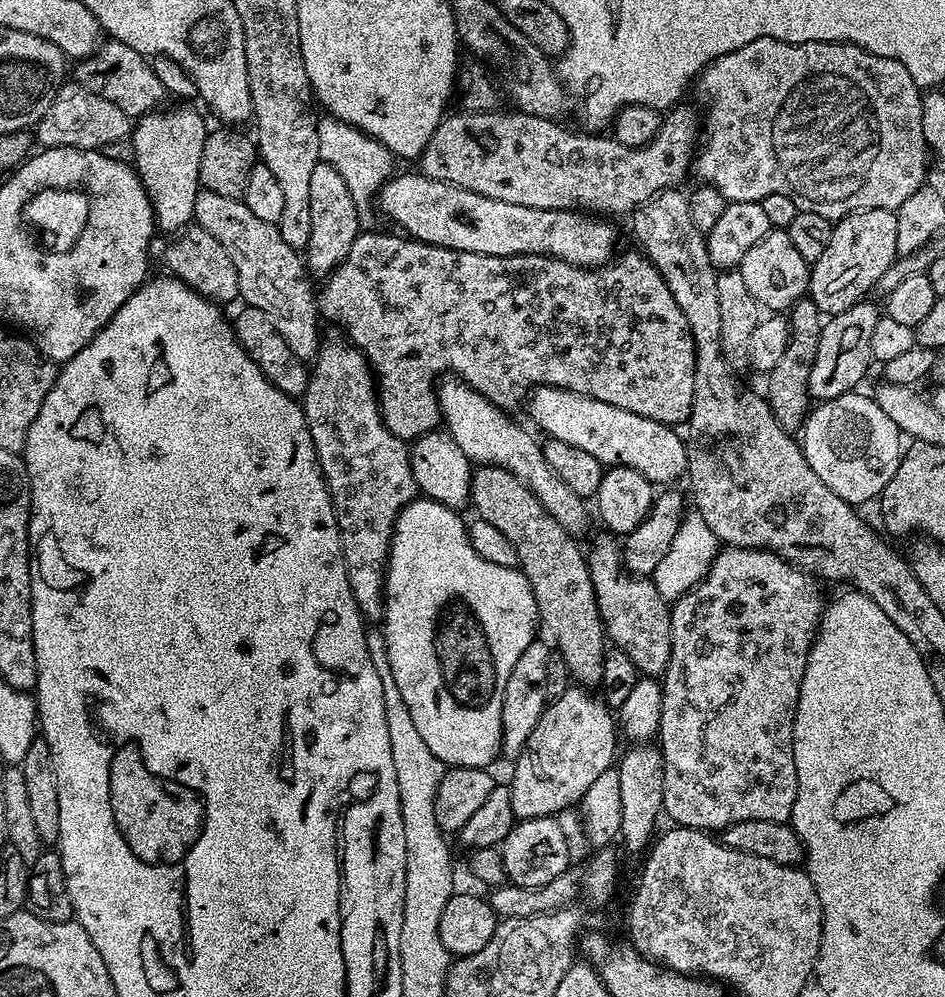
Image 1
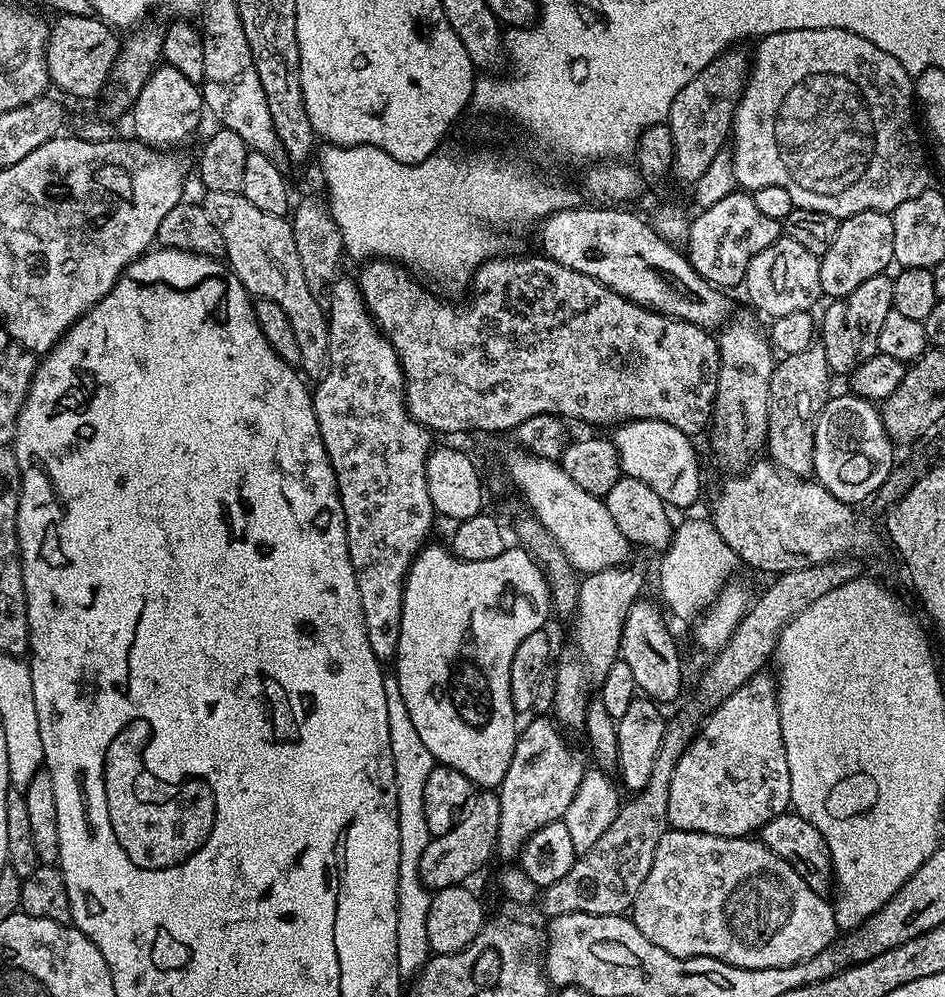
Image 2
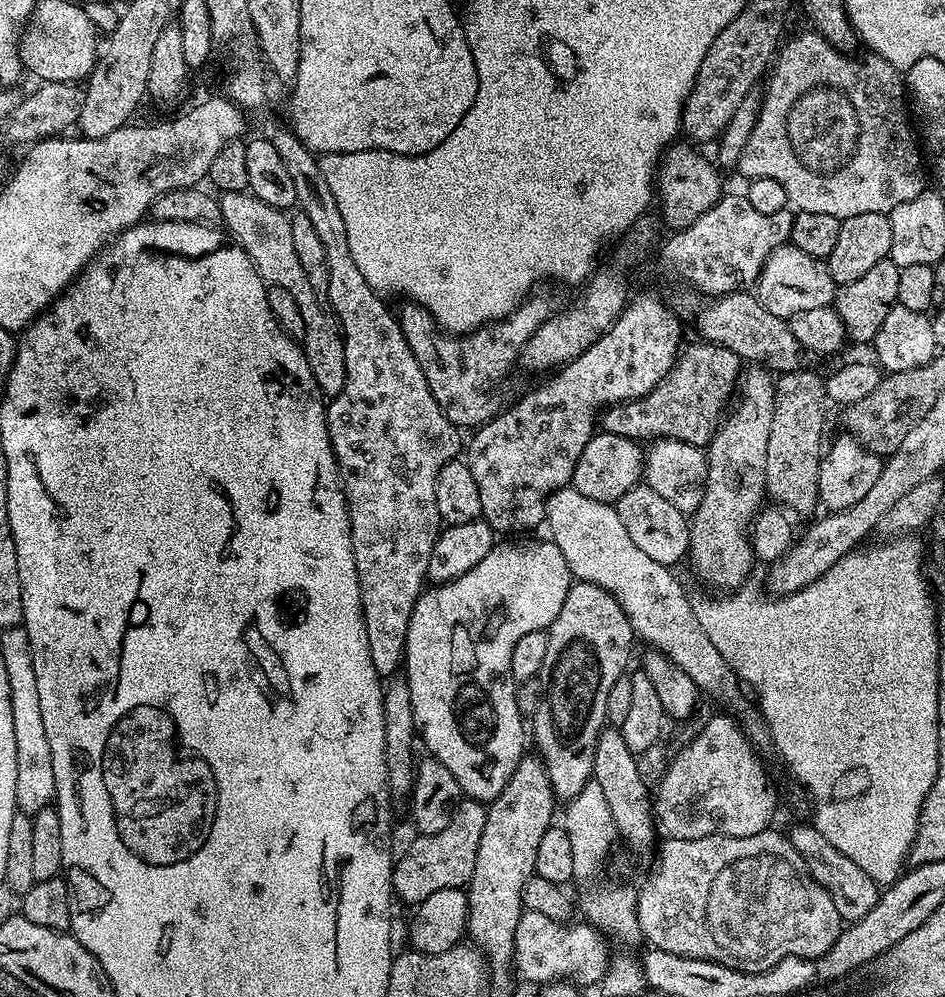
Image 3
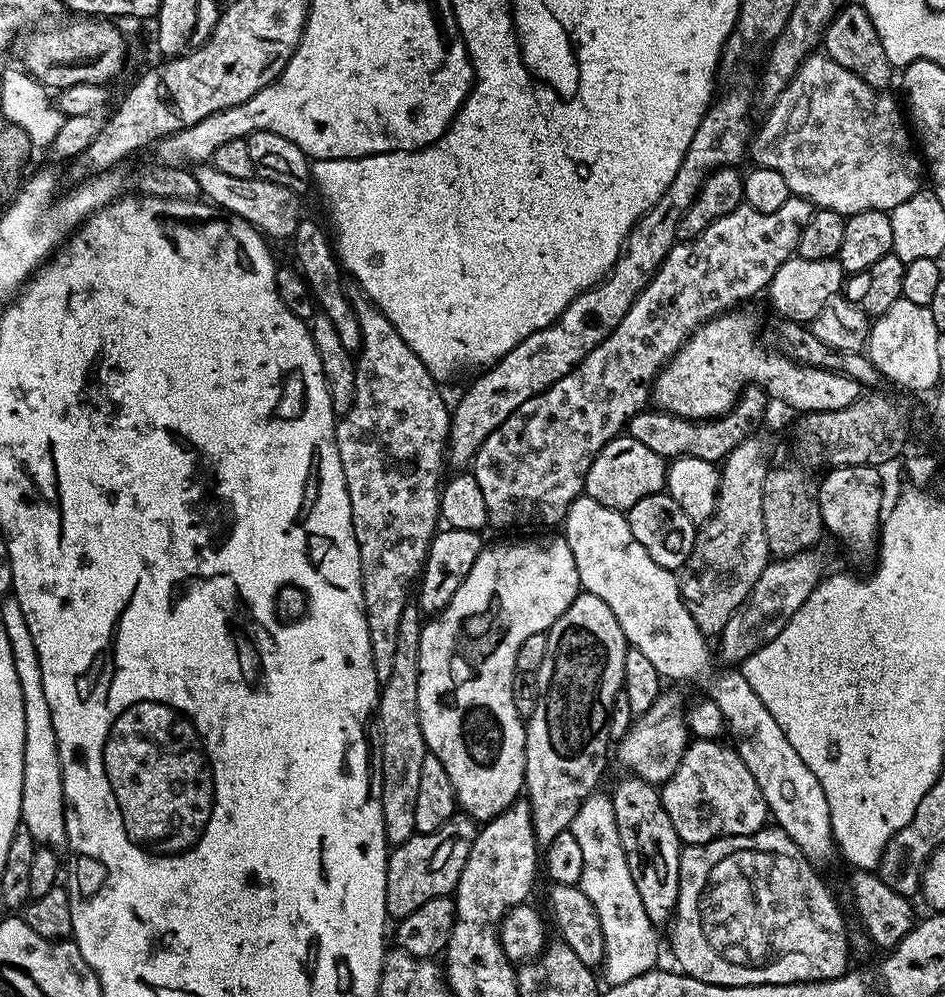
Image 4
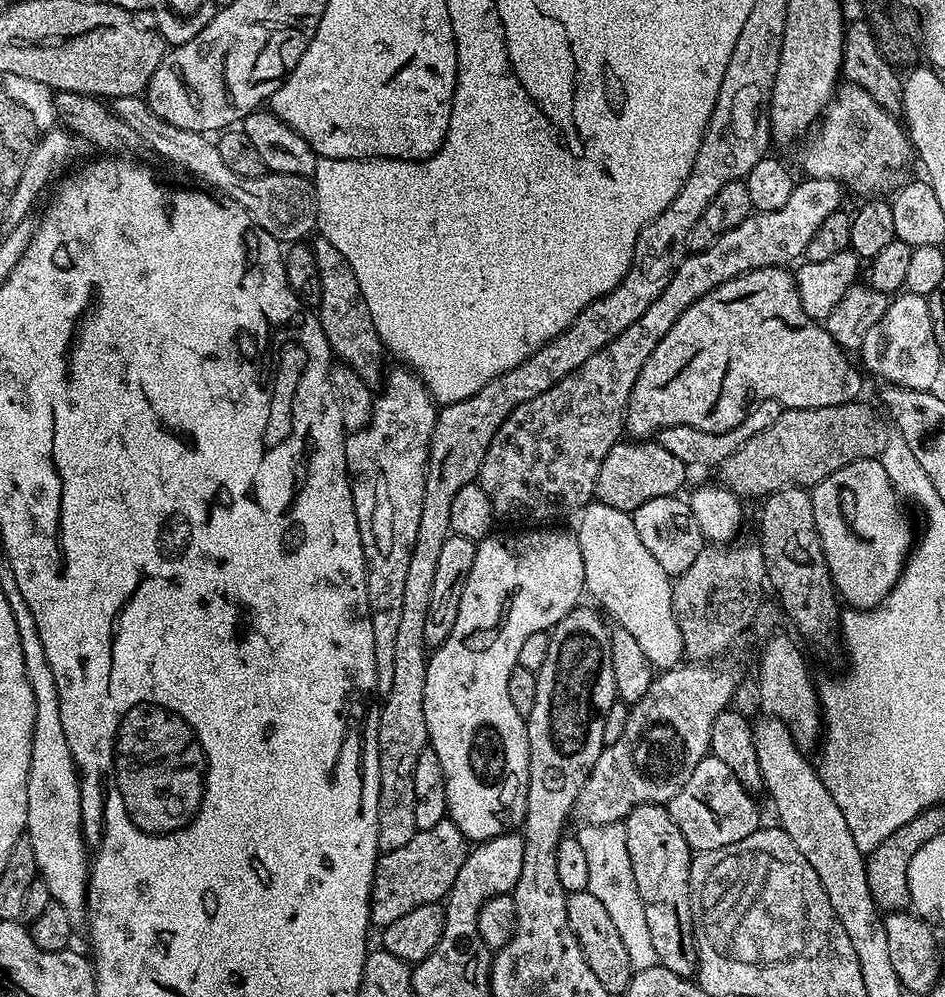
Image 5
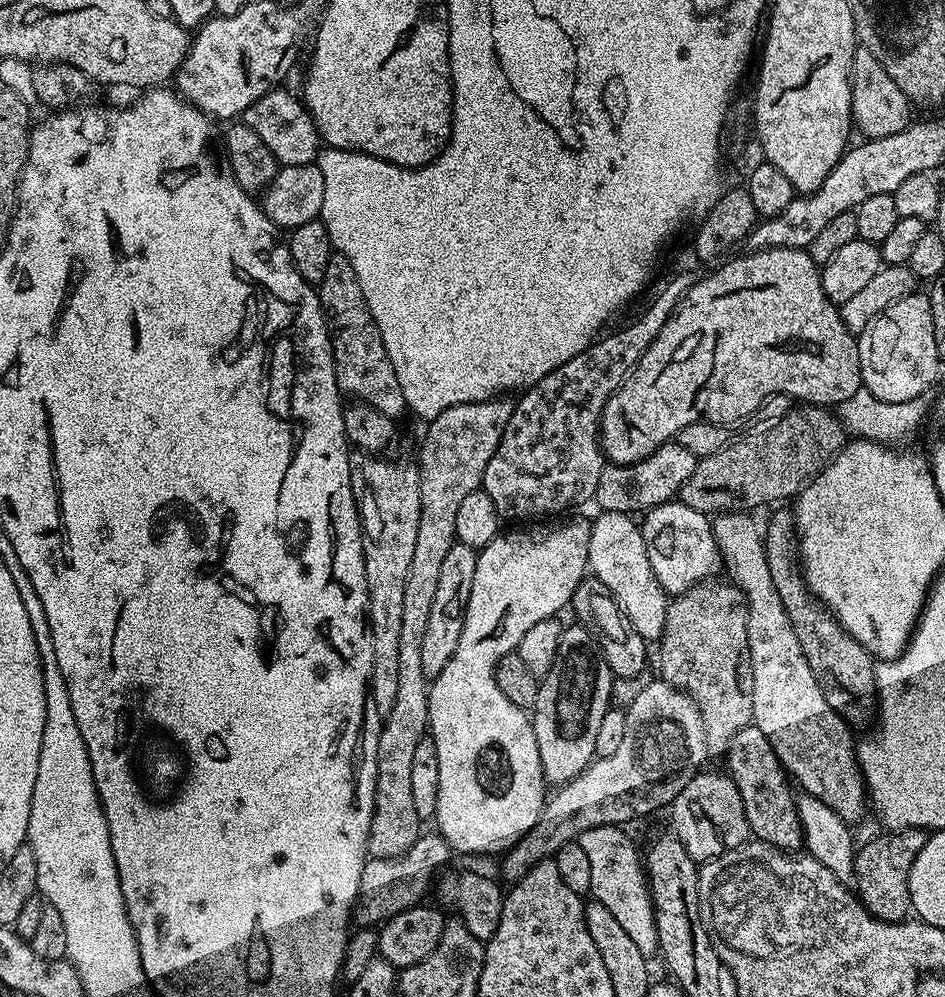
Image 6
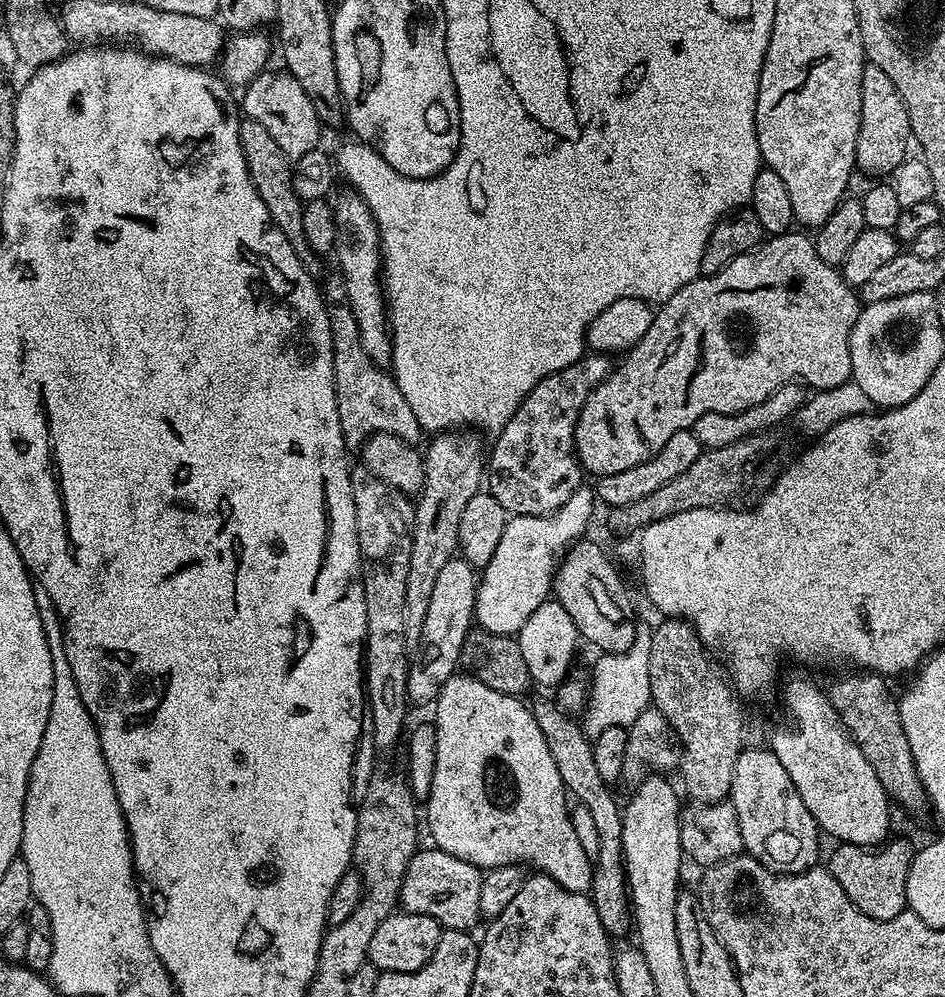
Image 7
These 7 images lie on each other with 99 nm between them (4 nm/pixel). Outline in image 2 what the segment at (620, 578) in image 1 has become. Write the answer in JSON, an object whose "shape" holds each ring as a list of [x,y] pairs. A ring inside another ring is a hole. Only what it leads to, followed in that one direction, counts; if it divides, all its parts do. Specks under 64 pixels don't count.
{"shape":[[[637,599],[626,614],[626,622],[622,626],[619,659],[630,665],[637,689],[643,695],[661,706],[667,706],[671,700],[679,698],[680,691],[684,688],[684,664],[680,661],[680,648],[676,645],[667,622],[664,621],[665,613],[661,605],[651,604],[644,599]]]}

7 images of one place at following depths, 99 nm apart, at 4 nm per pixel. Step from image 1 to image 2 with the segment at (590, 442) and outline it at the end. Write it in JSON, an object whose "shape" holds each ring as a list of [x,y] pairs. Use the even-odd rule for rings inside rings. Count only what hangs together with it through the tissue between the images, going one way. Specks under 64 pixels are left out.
{"shape":[[[629,420],[626,424],[621,424],[615,429],[614,434],[611,433],[610,439],[618,450],[618,458],[620,459],[621,473],[630,478],[638,478],[638,482],[646,482],[646,486],[650,486],[650,490],[654,490],[654,494],[658,494],[658,498],[662,498],[664,503],[676,508],[688,508],[700,496],[700,460],[696,457],[696,448],[693,437],[687,436],[682,430],[678,430],[678,426],[670,426],[670,422],[658,422],[657,420]]]}

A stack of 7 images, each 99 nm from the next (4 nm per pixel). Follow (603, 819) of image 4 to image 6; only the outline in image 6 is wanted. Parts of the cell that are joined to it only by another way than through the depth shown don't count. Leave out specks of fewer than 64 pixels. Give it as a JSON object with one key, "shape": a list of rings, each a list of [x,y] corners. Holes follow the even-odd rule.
{"shape":[[[615,824],[598,826],[580,835],[578,843],[590,862],[590,895],[595,903],[606,906],[614,919],[630,934],[630,939],[638,945],[642,954],[652,958],[657,955],[660,943],[654,922],[652,893],[648,891],[648,877],[642,863],[642,852],[627,836],[623,827]]]}

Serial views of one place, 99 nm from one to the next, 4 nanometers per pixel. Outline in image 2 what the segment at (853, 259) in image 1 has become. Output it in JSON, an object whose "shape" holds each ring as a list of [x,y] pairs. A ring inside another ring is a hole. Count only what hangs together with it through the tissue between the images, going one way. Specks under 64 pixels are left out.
{"shape":[[[866,210],[853,216],[845,216],[840,220],[838,235],[834,237],[834,242],[830,250],[820,257],[820,291],[825,297],[839,298],[850,294],[850,290],[855,290],[866,282],[866,278],[874,278],[889,271],[888,264],[894,261],[894,222],[887,212],[875,212]]]}

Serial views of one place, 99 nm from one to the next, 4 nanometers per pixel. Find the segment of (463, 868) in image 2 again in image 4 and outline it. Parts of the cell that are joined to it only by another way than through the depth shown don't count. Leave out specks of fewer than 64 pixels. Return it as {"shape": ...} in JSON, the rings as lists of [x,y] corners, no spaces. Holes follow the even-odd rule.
{"shape":[[[457,814],[451,816],[438,830],[411,836],[389,851],[386,910],[393,921],[399,922],[406,918],[406,914],[414,914],[414,910],[430,902],[430,898],[452,896],[455,893],[458,878],[462,878],[462,866],[466,866],[466,858],[470,858],[477,831],[477,821],[467,814]]]}

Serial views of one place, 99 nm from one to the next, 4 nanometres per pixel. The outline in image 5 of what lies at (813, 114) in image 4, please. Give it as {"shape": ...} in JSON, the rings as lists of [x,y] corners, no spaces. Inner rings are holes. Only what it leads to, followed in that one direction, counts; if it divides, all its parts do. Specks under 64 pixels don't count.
{"shape":[[[847,82],[837,87],[803,144],[805,177],[837,180],[847,189],[868,192],[864,194],[880,194],[883,188],[891,189],[901,179],[900,171],[914,160],[905,125],[893,113],[878,106],[866,90]]]}

